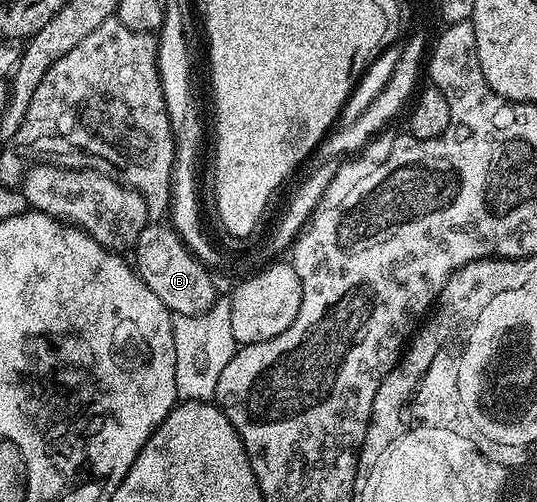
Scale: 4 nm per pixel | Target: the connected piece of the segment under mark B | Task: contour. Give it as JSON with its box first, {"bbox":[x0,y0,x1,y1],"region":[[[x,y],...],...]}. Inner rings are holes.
{"bbox":[133,224,216,315],"region":[[[147,224],[133,247],[133,265],[139,278],[160,296],[160,300],[175,315],[202,314],[216,301],[211,271],[188,249],[177,230],[166,224]]]}

